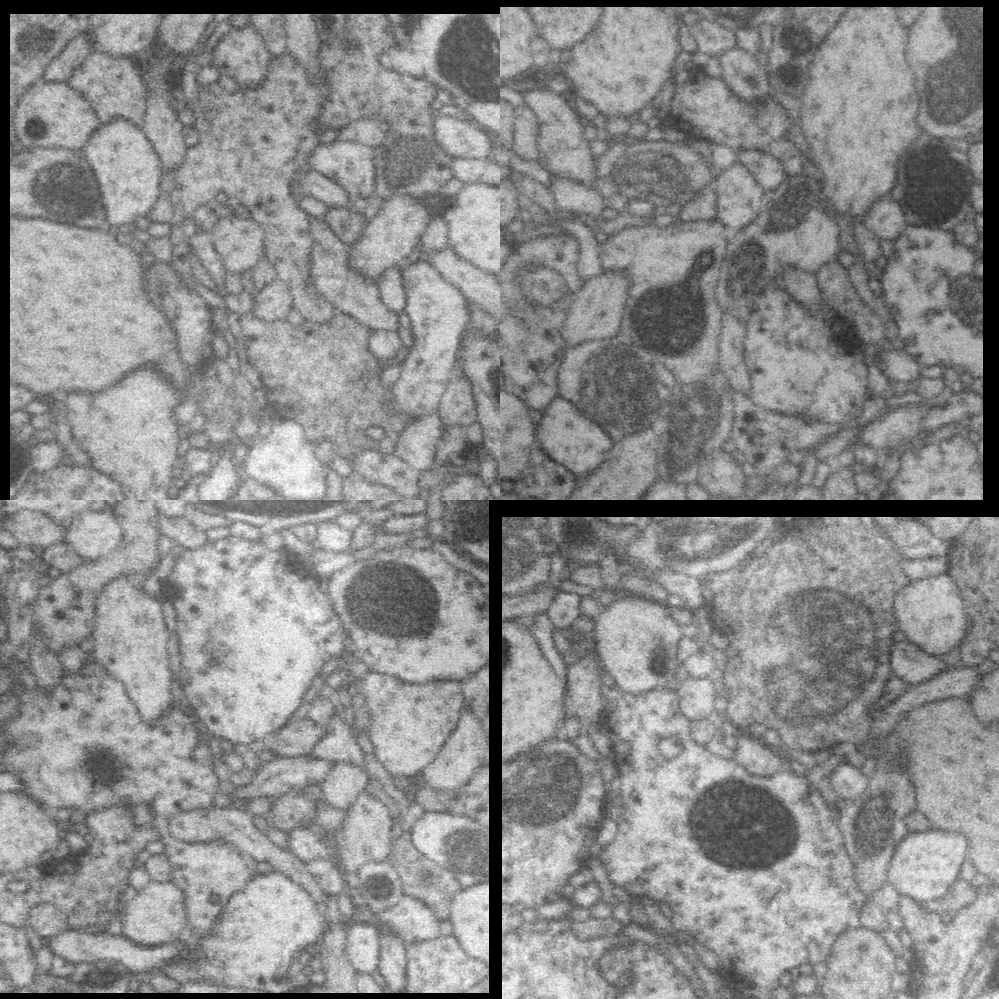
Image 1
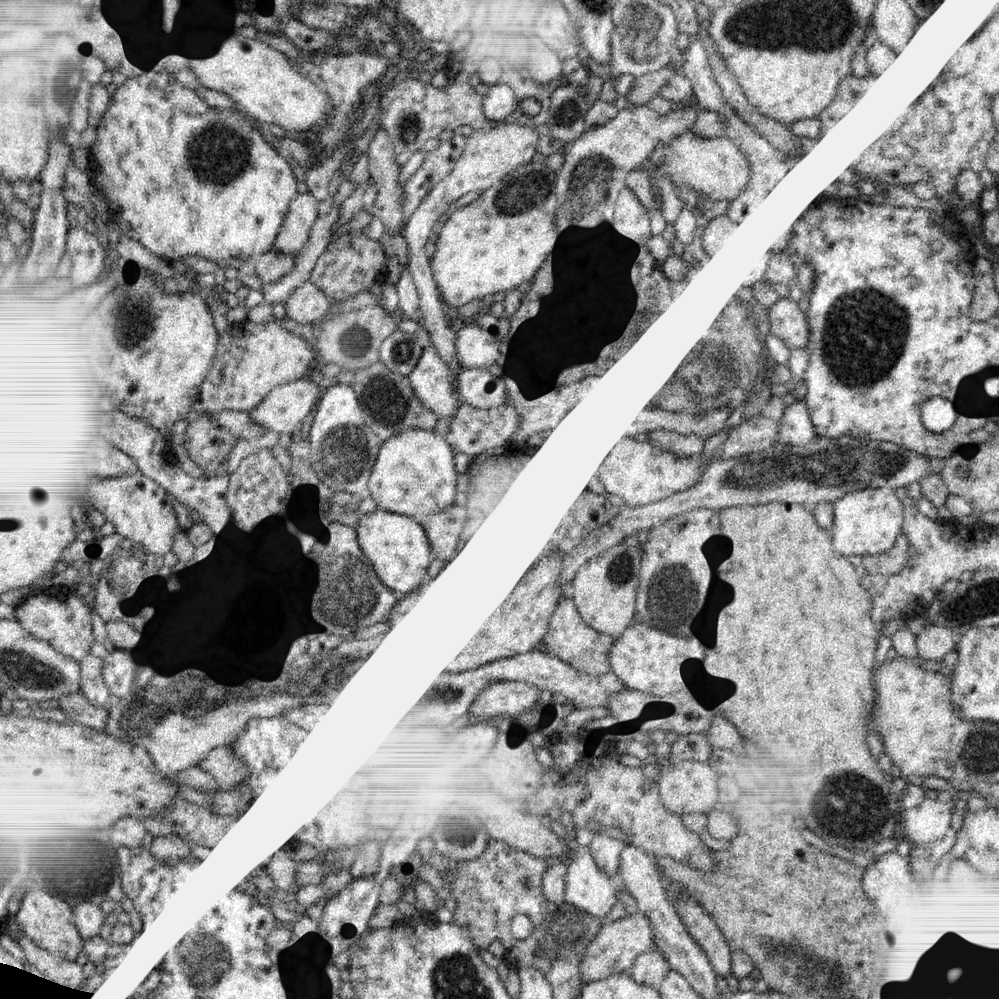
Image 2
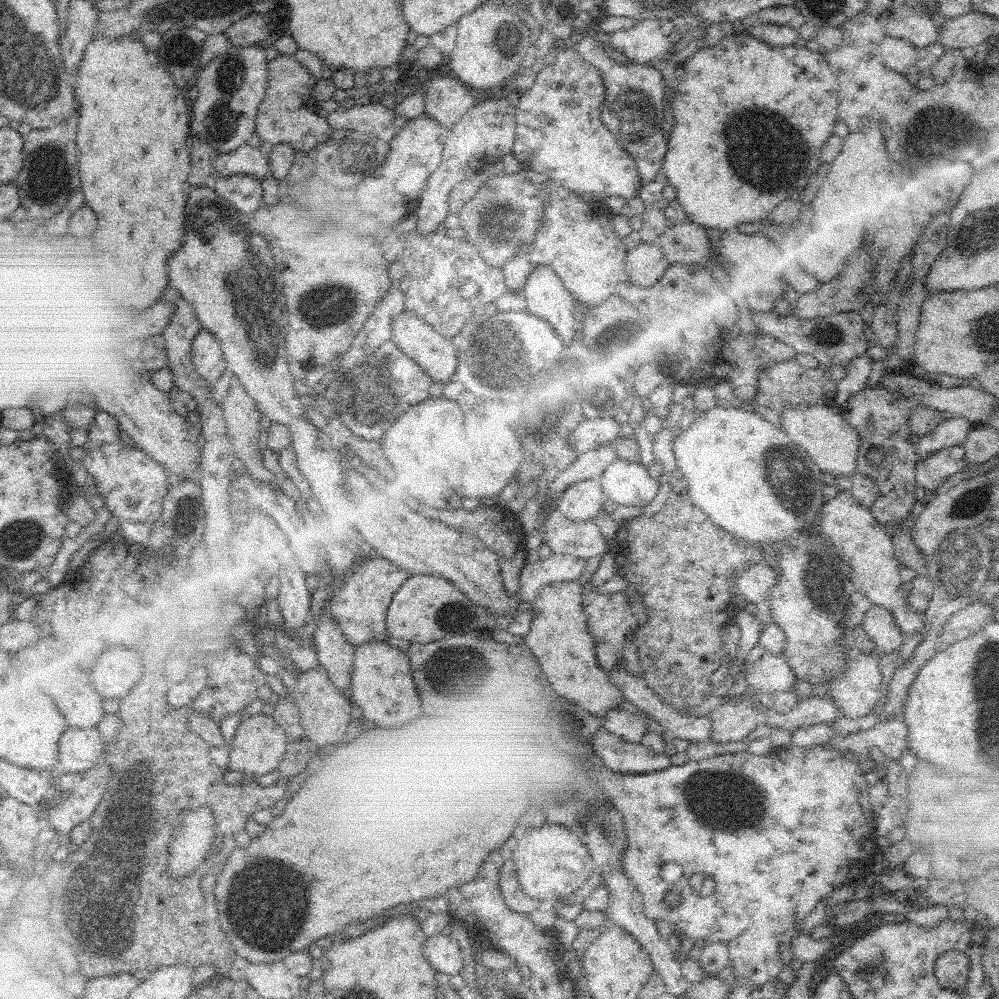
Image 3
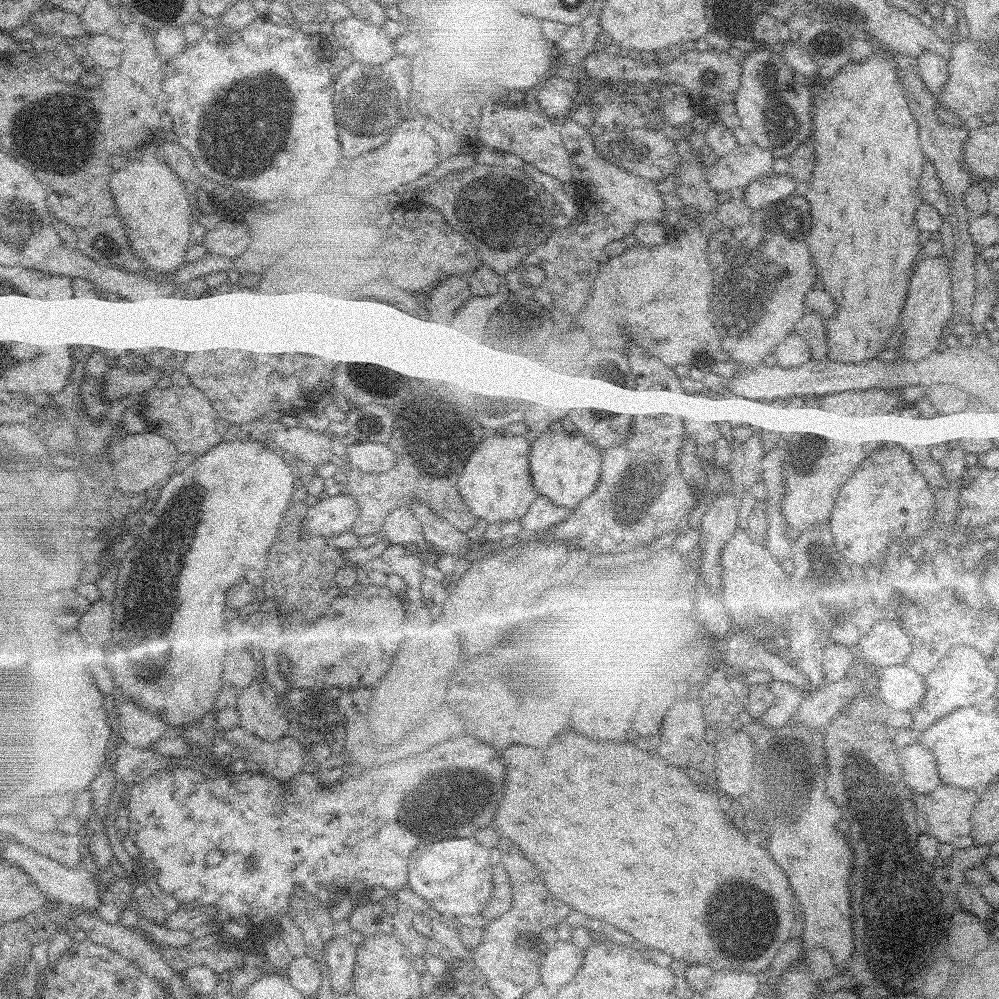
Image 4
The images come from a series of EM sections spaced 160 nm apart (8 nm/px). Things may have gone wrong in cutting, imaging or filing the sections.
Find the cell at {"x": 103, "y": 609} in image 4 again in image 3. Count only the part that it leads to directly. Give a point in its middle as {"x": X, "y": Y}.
{"x": 880, "y": 626}

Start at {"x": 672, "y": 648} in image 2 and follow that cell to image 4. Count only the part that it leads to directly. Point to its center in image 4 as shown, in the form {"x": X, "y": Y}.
{"x": 606, "y": 711}

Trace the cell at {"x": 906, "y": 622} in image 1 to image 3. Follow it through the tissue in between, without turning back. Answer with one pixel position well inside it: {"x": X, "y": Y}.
{"x": 558, "y": 637}

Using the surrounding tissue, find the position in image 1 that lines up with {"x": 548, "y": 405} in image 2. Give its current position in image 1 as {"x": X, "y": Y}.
{"x": 911, "y": 568}

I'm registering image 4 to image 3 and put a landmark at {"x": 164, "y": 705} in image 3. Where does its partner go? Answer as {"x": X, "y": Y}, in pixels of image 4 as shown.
{"x": 834, "y": 714}

